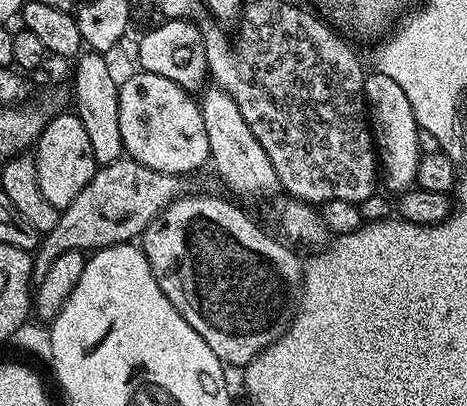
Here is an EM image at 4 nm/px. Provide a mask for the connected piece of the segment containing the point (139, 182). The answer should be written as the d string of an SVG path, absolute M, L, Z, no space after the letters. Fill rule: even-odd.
M131 159L99 166L90 183L78 191L74 203L60 210L56 226L41 236L40 244L33 250L33 282L41 281L46 271L50 271L50 263L66 251L95 251L135 242L144 228L157 220L171 201L181 196L180 181L175 173L154 171Z

